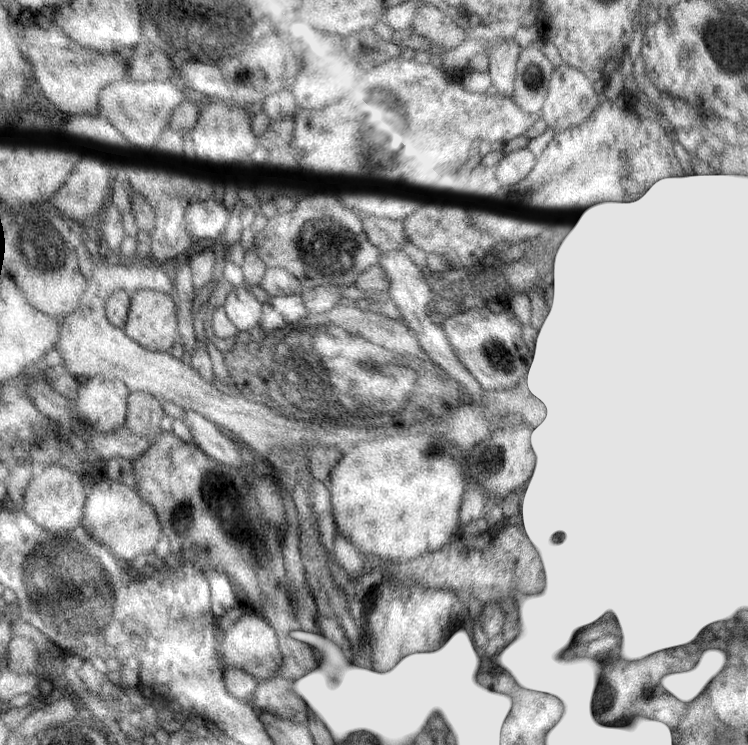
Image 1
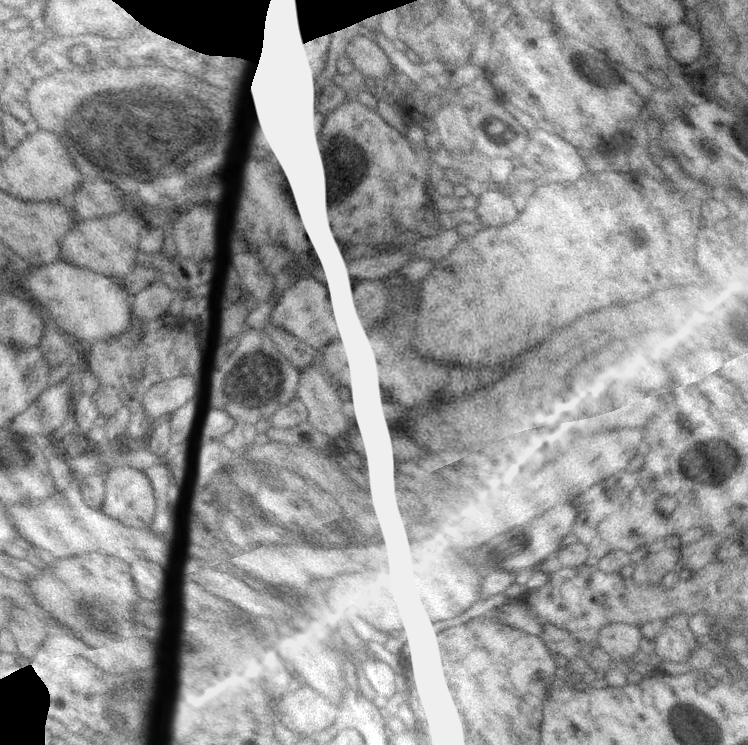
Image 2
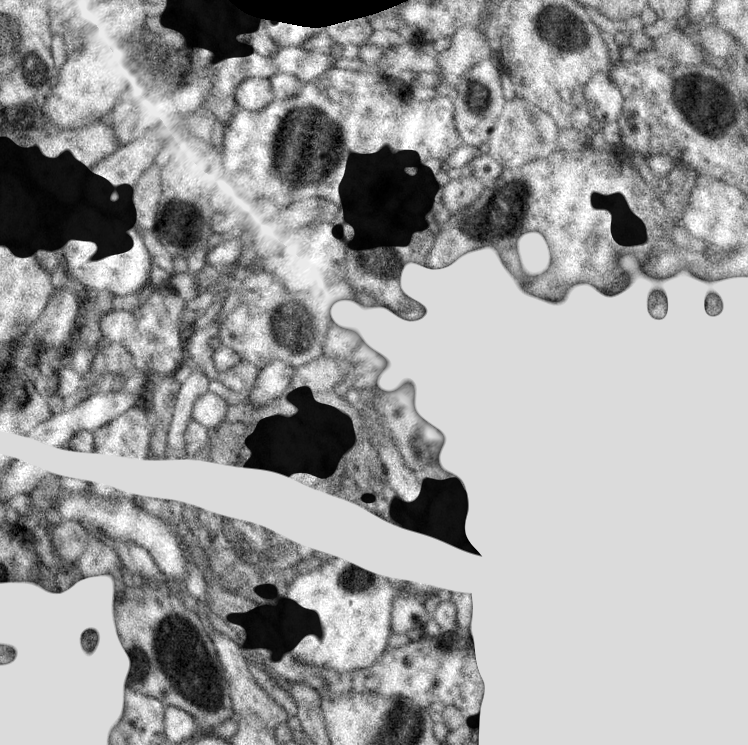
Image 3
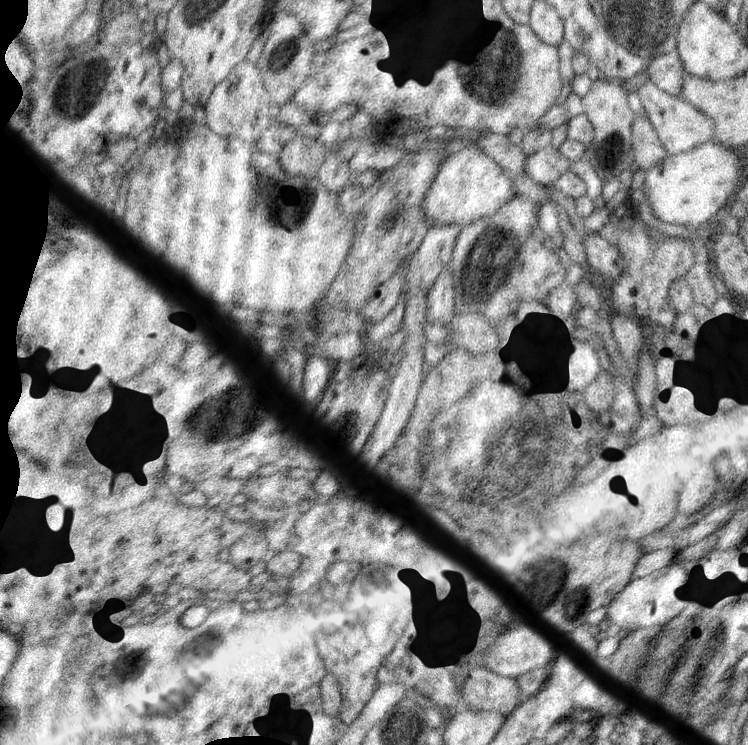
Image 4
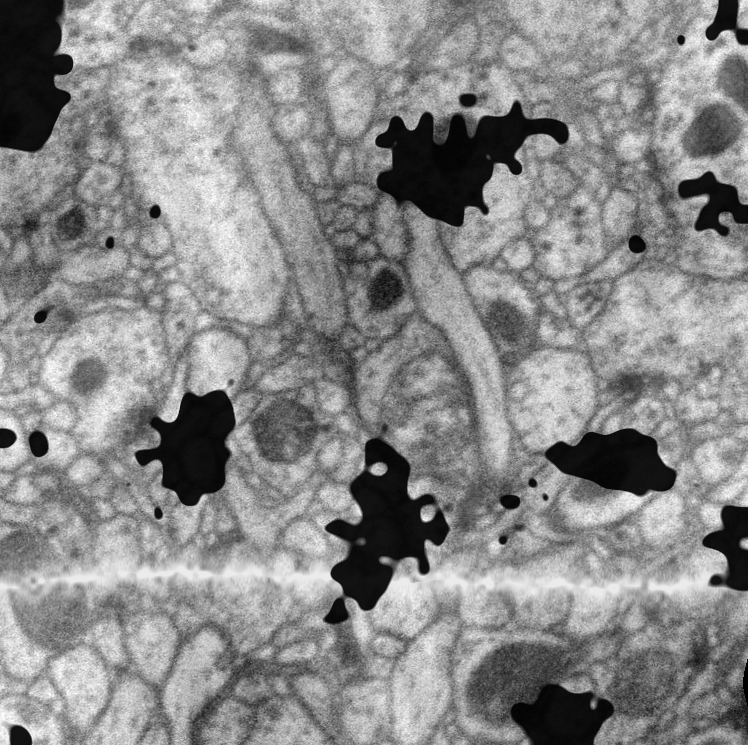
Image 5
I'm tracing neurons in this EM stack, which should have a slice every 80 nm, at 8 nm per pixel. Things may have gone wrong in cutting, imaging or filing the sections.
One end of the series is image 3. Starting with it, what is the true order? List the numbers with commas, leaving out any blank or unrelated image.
3, 4, 1, 2, 5

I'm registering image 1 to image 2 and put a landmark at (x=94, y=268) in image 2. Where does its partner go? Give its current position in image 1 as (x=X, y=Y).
(x=117, y=129)

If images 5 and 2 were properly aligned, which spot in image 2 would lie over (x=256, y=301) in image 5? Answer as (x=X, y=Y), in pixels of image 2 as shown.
(x=446, y=339)

